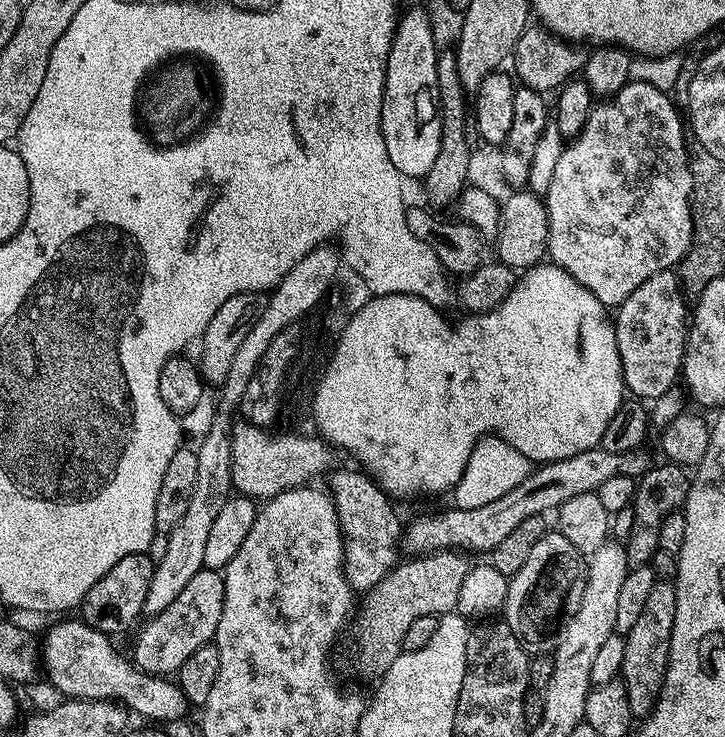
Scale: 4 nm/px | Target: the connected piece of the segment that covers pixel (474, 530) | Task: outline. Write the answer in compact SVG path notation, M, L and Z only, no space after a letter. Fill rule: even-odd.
M599 446L582 450L582 454L574 454L574 458L551 460L549 464L533 467L528 476L522 478L522 482L518 482L514 490L510 490L510 494L502 494L502 498L489 502L487 506L474 506L474 510L449 506L445 512L436 512L433 516L420 516L409 524L407 521L402 532L403 551L408 551L413 557L449 550L491 554L494 546L505 540L518 526L518 522L526 522L526 518L531 516L551 513L560 508L562 502L570 502L574 494L596 492L598 486L602 486L602 482L606 482L607 479L614 478L614 474L639 478L649 467L650 461L644 450L611 452Z

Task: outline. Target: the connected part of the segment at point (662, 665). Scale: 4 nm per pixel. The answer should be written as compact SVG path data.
M657 579L656 585L646 598L642 614L624 636L626 658L622 658L620 676L626 686L626 694L630 698L630 710L633 717L647 718L656 708L670 658L670 634L674 630L674 606L678 606L675 583L671 579Z

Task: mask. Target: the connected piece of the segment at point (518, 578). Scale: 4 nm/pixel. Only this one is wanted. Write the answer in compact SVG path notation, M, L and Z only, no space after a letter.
M558 530L545 531L544 537L530 550L522 570L514 574L508 581L508 593L502 609L503 623L514 630L514 638L529 654L551 654L556 650L560 640L560 629L568 623L569 616L576 611L578 602L582 602L582 590L588 581L585 557Z

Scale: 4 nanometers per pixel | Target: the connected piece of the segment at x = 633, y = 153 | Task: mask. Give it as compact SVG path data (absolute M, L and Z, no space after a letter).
M629 82L624 84L622 90L618 90L615 96L601 99L589 111L582 130L577 136L571 137L565 143L563 150L560 151L558 163L554 165L554 178L550 181L550 190L546 190L546 194L542 198L548 215L548 250L546 256L551 263L566 270L566 274L573 276L579 284L586 286L586 290L590 290L590 294L594 294L594 298L598 298L598 302L602 302L605 306L620 305L626 298L630 298L630 294L634 294L634 290L638 290L638 286L642 286L642 282L646 282L646 278L654 278L654 274L675 269L687 254L688 248L693 244L692 170L690 167L690 148L689 145L684 145L684 134L686 138L685 121L669 93L658 90L646 82Z

